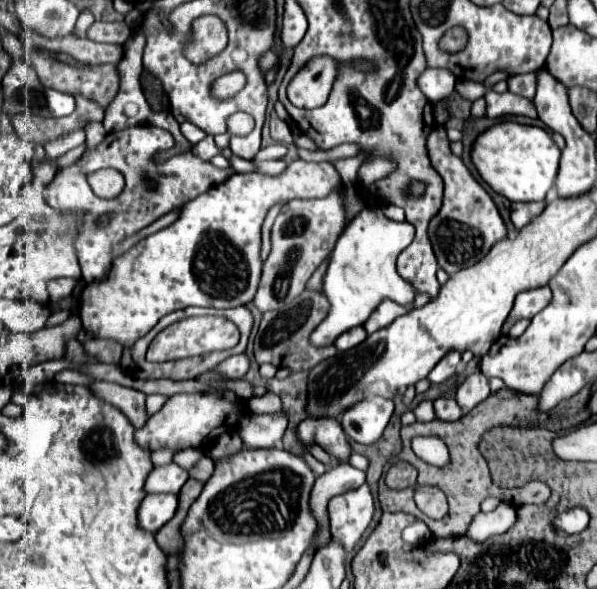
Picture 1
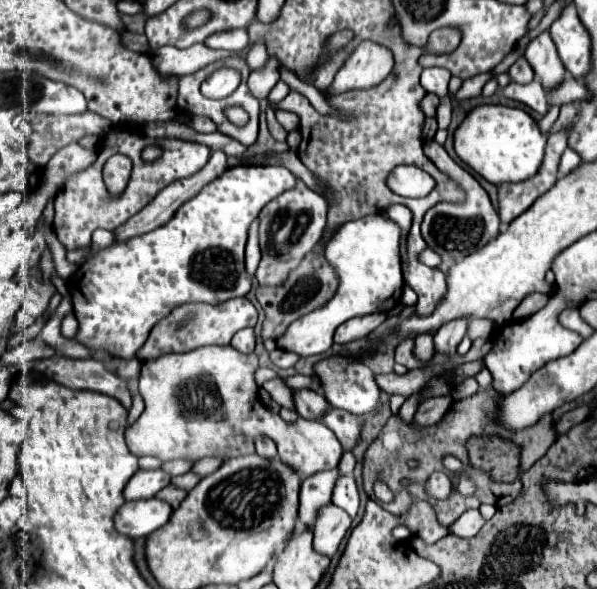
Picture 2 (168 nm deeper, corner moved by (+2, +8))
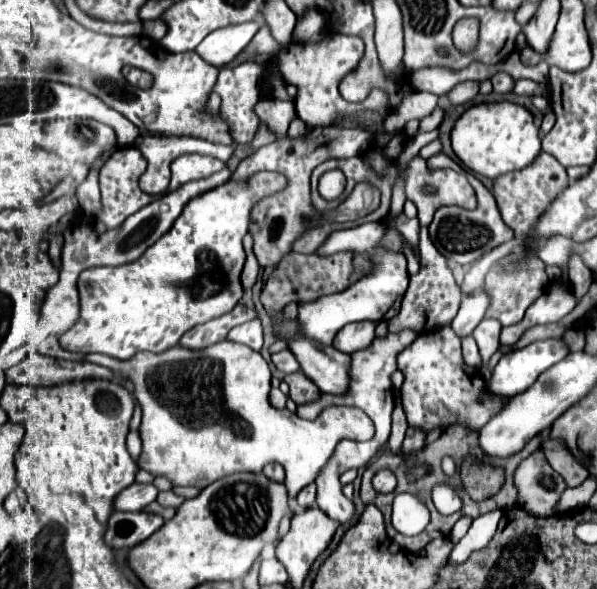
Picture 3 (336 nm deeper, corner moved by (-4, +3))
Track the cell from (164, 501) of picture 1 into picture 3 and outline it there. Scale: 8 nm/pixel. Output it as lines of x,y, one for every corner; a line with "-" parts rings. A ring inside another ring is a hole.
113,512
109,518
109,526
105,532
105,542
119,550
119,548
133,548
153,532
157,532
165,520
159,514
149,512

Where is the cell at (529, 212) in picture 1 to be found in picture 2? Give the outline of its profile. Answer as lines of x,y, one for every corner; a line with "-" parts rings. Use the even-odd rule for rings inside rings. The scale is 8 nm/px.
563,131
549,135
545,145
545,157
539,171
527,181
499,185
497,199
499,199
499,217
503,223
511,223
515,217
527,211
537,197
541,197
545,191
549,191
555,185
559,177
557,171
559,159
565,149
567,149
567,135

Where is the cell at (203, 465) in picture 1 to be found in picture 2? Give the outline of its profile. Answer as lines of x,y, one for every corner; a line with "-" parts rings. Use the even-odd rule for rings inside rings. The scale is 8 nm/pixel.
191,471
185,473
185,475
181,475
181,477
173,477
173,479
171,479
171,485
181,487
181,489
185,489
185,491
193,489
197,483
199,483
199,477
197,477
195,473
191,473

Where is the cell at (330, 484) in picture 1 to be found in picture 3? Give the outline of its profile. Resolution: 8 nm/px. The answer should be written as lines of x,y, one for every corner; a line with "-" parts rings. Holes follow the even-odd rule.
311,484
311,486
305,486
301,492
299,492
299,496
297,496
297,502
299,502
299,506
301,508
315,508
315,498
317,498
317,488
315,488
315,484

